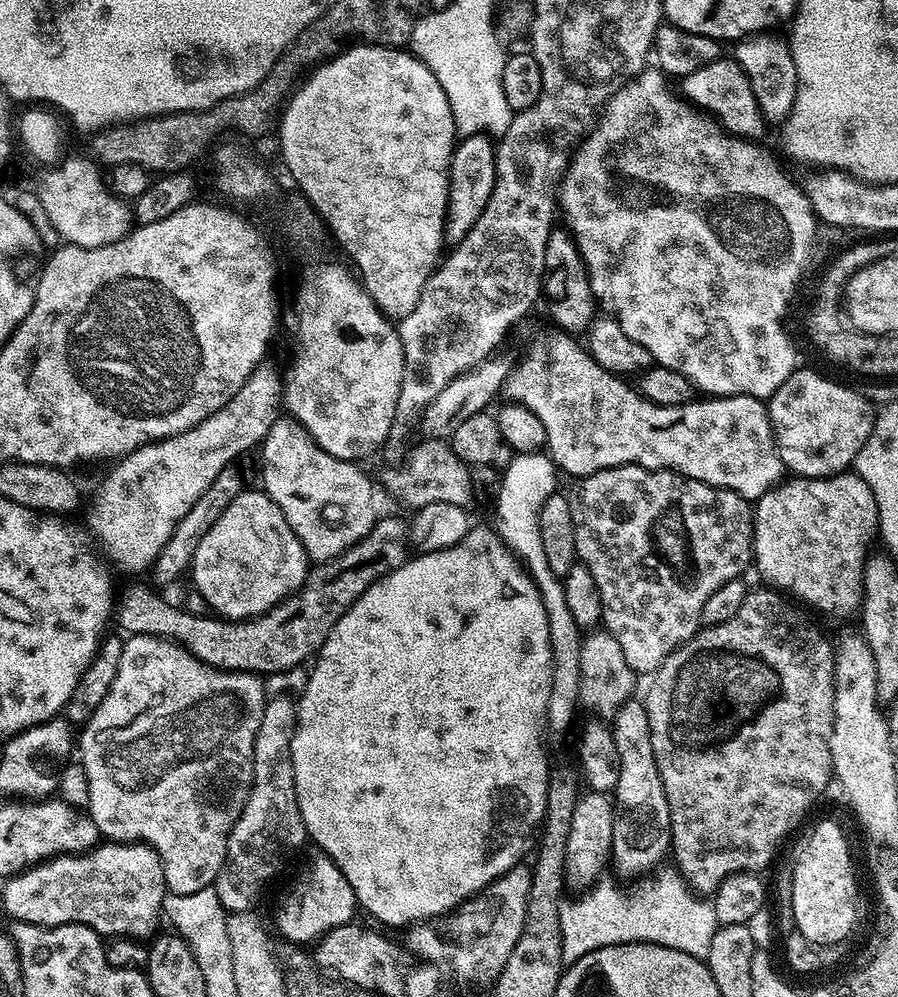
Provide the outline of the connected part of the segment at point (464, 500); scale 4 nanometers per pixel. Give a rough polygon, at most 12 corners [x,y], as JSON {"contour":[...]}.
{"contour":[[447,439],[424,440],[385,482],[402,507],[467,509],[469,465]]}

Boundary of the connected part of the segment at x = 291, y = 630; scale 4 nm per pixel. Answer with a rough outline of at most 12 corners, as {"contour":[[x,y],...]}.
{"contour":[[406,524],[376,525],[261,616],[195,616],[124,596],[133,636],[179,642],[226,672],[311,661],[342,614],[409,559]]}

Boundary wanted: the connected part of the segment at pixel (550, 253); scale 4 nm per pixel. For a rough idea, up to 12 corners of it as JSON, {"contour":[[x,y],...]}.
{"contour":[[567,231],[549,232],[542,300],[559,331],[597,319],[592,279]]}

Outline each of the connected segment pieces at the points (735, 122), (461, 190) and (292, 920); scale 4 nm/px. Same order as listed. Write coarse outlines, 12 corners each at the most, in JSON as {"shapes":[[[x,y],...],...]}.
{"shapes":[[[735,58],[683,77],[684,99],[725,132],[753,142],[766,129]],[[465,136],[452,149],[444,243],[482,218],[496,181],[496,144]],[[329,856],[281,894],[276,928],[306,946],[353,923],[356,895]]]}

